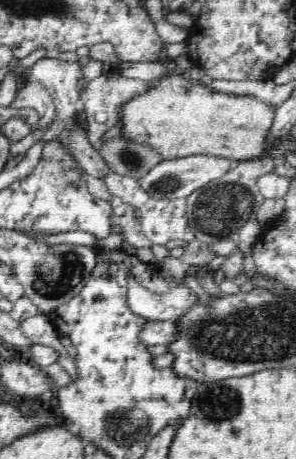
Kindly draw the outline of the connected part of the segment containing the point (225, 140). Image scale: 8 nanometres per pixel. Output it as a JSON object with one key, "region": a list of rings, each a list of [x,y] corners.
{"region":[[[177,73],[152,82],[147,92],[120,106],[120,136],[149,146],[163,159],[192,155],[222,157],[239,162],[267,158],[267,133],[277,106],[251,95],[215,92],[202,83]]]}

